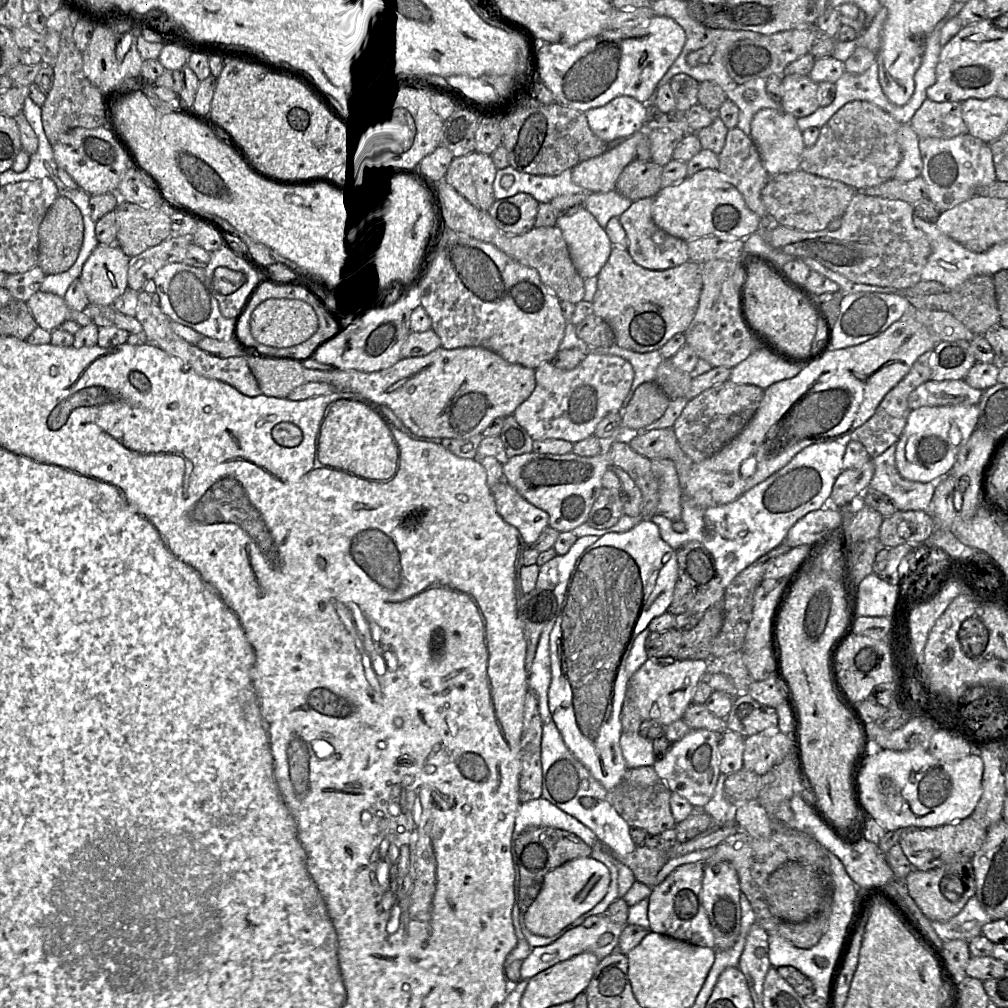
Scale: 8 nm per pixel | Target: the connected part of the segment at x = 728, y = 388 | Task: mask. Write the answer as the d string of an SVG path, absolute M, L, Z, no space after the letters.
M727 380L691 399L674 423L673 429L683 452L694 463L702 462L723 449L749 423L764 397L762 388Z

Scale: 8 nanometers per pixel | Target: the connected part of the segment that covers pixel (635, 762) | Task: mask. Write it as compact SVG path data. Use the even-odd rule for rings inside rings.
M622 731L620 748L627 769L653 766L657 760L653 752L653 740L641 736L639 732Z

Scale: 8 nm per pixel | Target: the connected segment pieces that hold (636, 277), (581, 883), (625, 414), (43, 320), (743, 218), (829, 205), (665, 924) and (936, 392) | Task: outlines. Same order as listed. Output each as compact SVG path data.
M613 244L597 279L592 301L594 314L611 327L615 344L638 353L659 350L675 334L687 330L703 285L701 264L688 260L666 270L648 270L636 264L628 250Z
M591 856L576 858L549 871L541 890L524 915L526 928L538 936L553 936L592 909L606 895L611 882L608 868Z
M654 381L644 382L634 391L628 404L622 406L622 436L616 440L629 441L638 435L638 430L663 416L671 399Z
M38 291L26 301L26 305L37 326L49 332L65 321L75 321L82 327L93 322L86 312L70 309L64 298L55 294Z
M711 169L701 170L678 184L661 188L654 197L651 215L660 229L684 241L705 236L745 239L758 229L761 221L748 208L741 193L718 170Z
M803 170L769 176L761 191L761 199L767 214L772 215L779 225L804 231L827 229L829 223L841 217L858 192L854 187L840 181L823 178Z
M706 862L684 864L652 888L649 896L649 931L688 942L695 946L715 948L714 935L702 904L702 878Z
M964 379L928 380L910 393L908 405L914 410L923 406L979 404L983 391L969 386Z

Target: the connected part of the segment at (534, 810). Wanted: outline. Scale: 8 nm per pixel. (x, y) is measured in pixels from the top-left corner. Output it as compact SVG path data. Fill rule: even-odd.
M542 797L520 805L512 840L516 840L520 833L529 826L547 826L566 830L580 837L590 847L599 842L590 828Z

